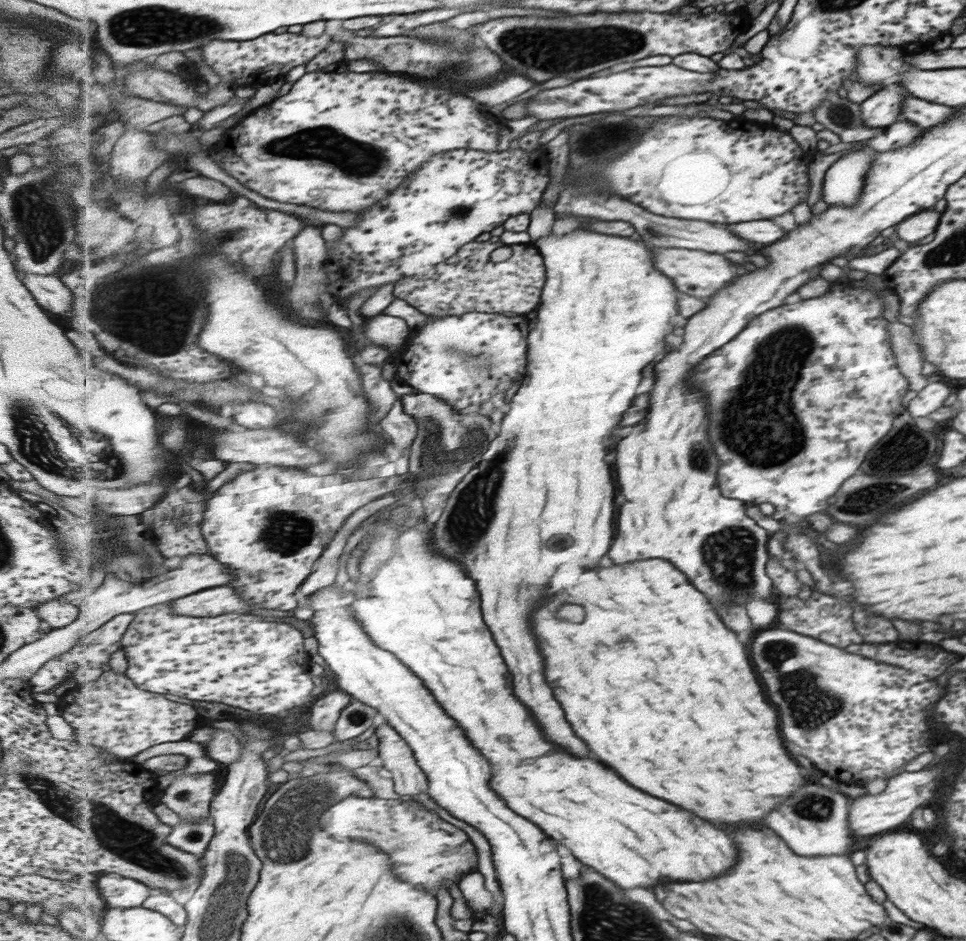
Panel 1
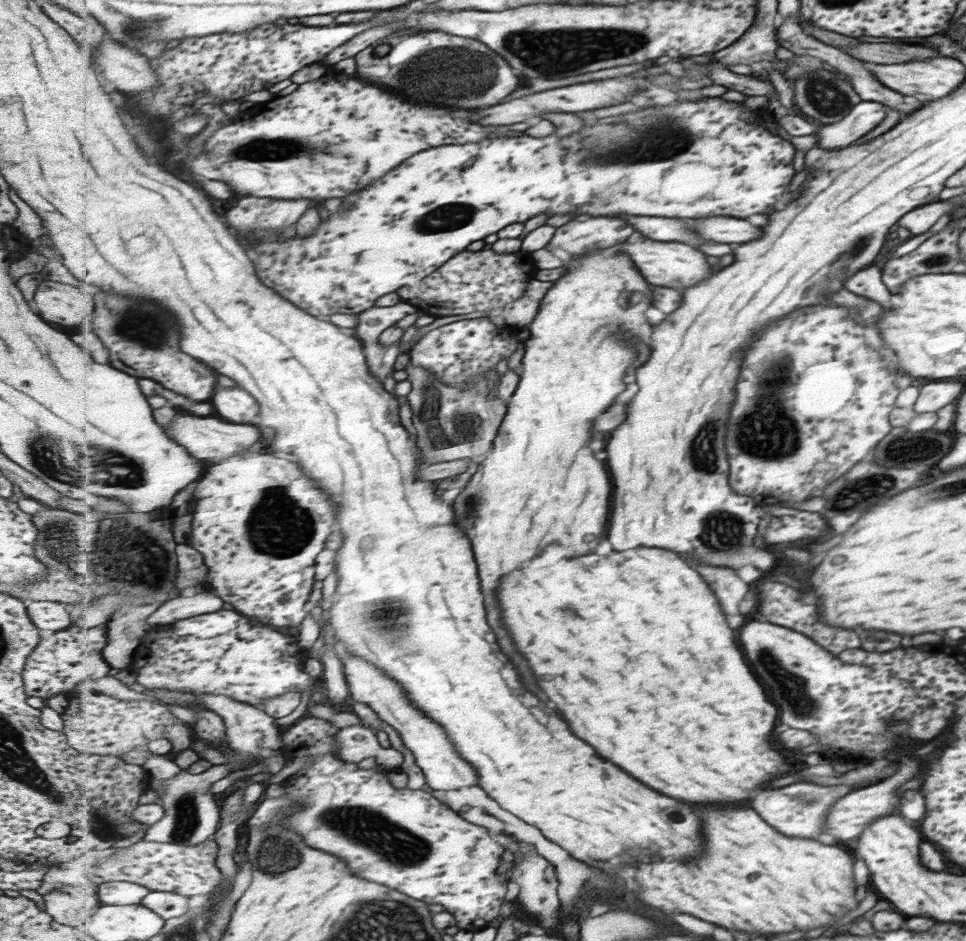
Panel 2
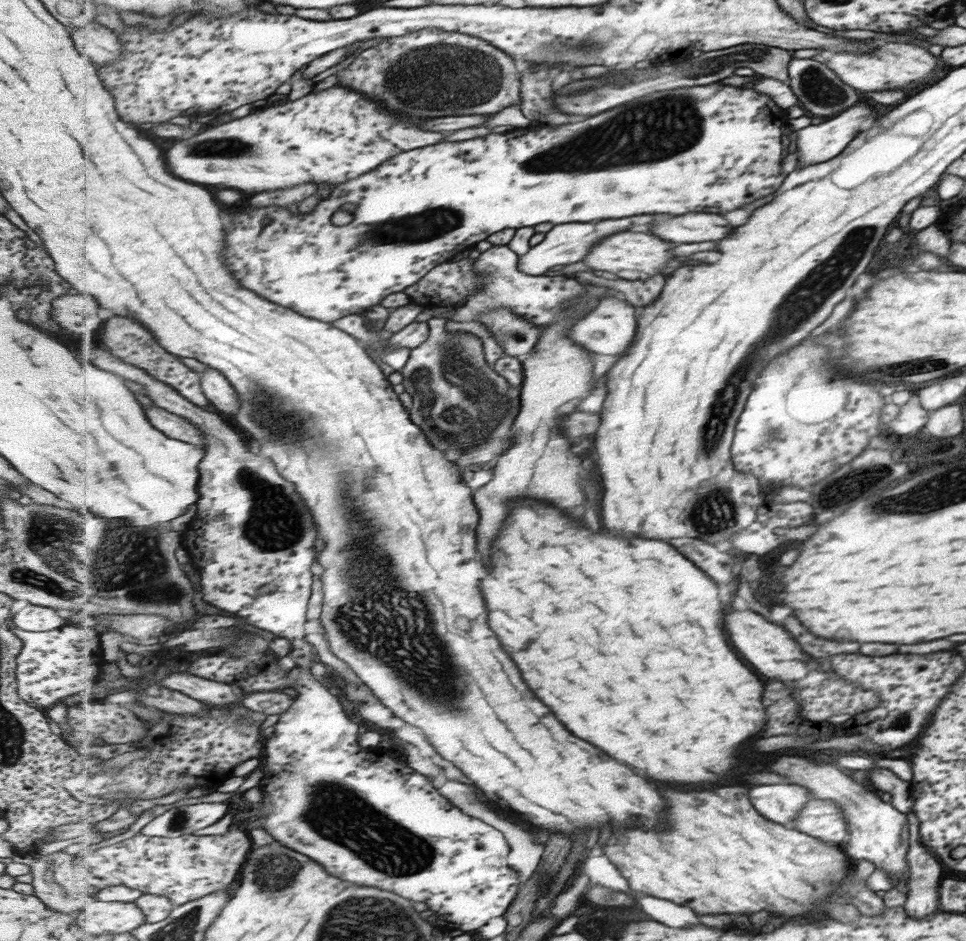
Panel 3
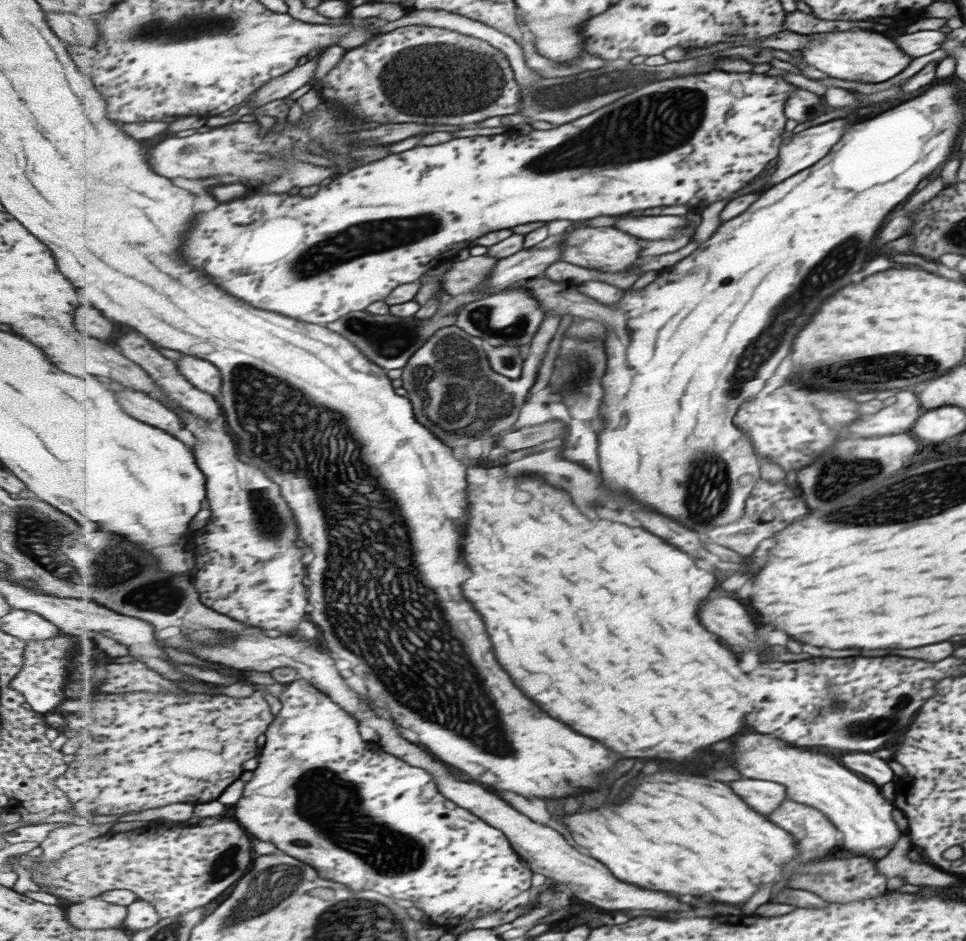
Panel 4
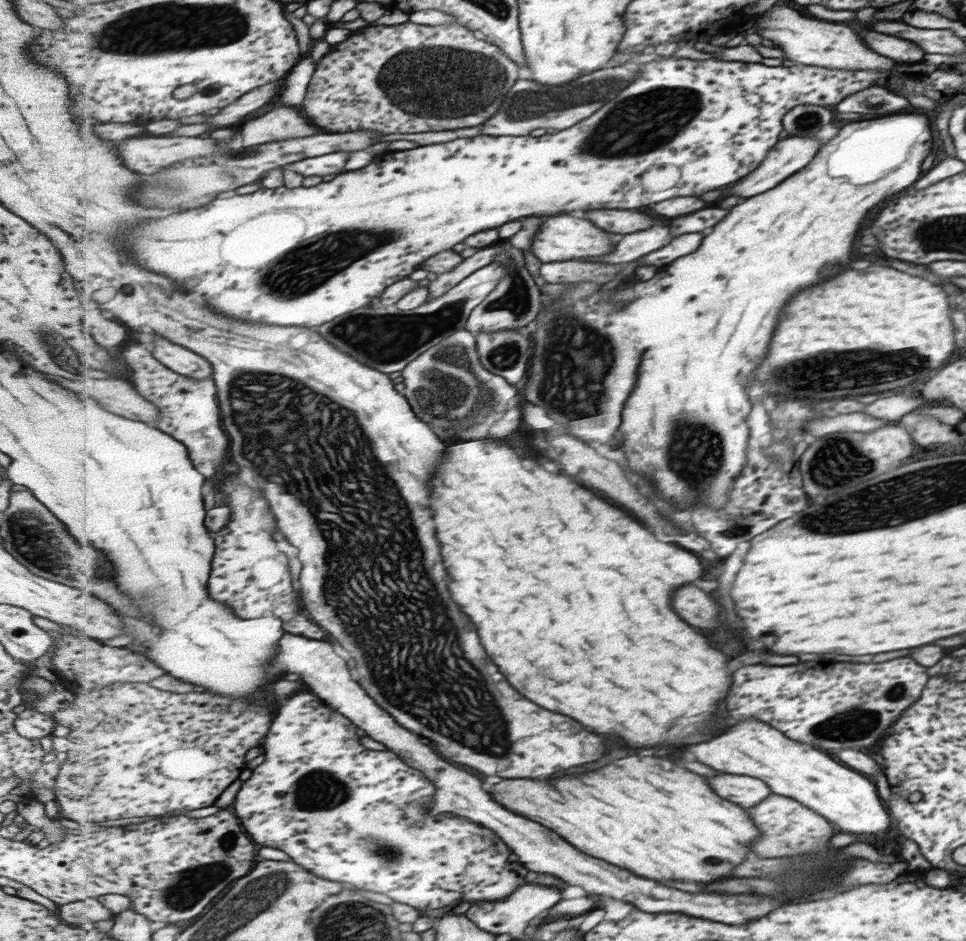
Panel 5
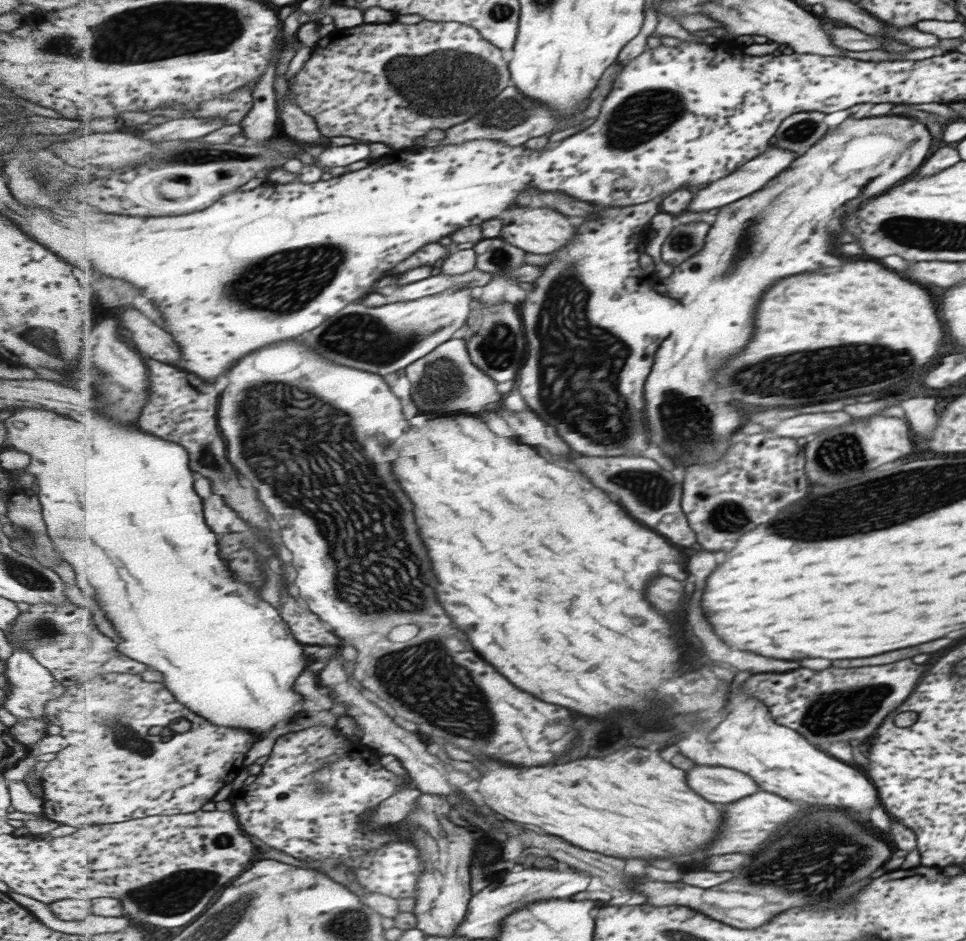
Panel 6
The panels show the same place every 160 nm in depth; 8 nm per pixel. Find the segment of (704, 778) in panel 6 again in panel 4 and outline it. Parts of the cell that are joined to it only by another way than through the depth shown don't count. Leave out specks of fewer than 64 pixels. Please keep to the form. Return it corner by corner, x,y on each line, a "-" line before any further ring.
737,780
731,786
733,790
737,790
737,794
745,798
745,802
749,802
749,806
753,806
753,810
765,816
772,814
775,808
785,800
785,788
775,782

